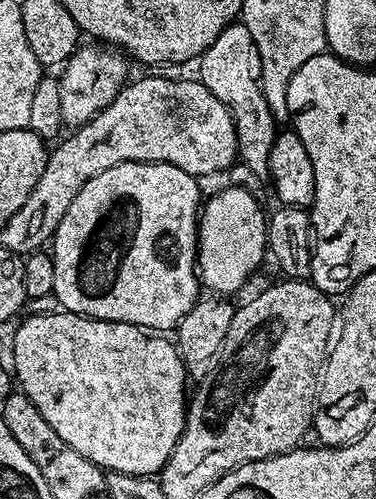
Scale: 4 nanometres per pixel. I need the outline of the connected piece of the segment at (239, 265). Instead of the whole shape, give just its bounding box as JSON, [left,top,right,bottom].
[195,195,267,293]

